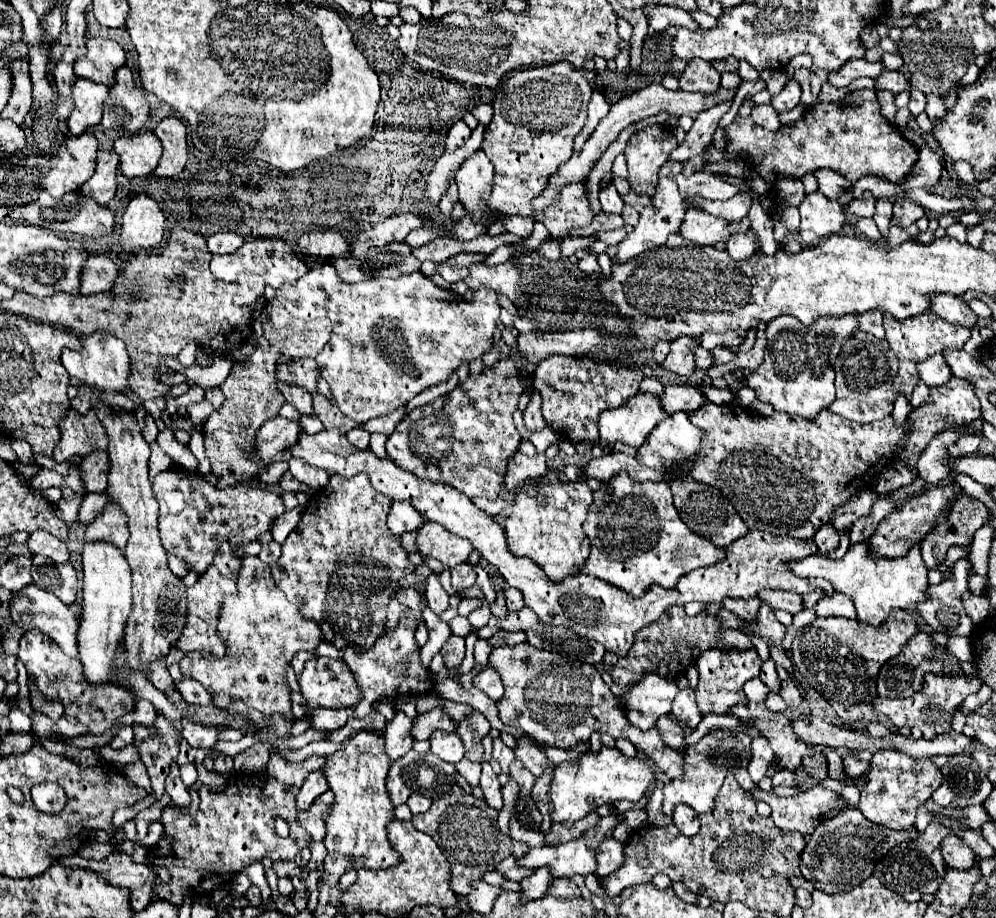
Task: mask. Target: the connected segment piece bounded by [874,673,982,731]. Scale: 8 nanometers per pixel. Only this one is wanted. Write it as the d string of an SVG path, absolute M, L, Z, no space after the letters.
M928 673L924 675L924 683L922 689L908 697L908 699L880 699L876 697L874 701L874 709L888 715L898 727L924 727L924 725L934 725L934 723L942 723L942 731L950 729L950 721L952 715L956 713L956 709L962 705L962 701L970 695L976 693L980 689L980 679L976 679L974 675L966 675L966 673L956 673L956 675L936 675L936 673Z

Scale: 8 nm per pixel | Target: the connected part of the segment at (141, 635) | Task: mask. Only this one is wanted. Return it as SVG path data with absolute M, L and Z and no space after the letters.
M96 403L94 411L106 429L110 439L110 461L112 469L108 473L108 497L120 503L128 515L130 539L124 549L126 561L132 569L132 613L126 621L126 651L128 667L144 671L150 661L164 659L170 647L176 643L186 619L186 585L182 579L172 575L166 563L166 551L158 537L158 503L152 495L152 485L148 479L148 457L150 447L142 437L140 425L132 411L118 405Z

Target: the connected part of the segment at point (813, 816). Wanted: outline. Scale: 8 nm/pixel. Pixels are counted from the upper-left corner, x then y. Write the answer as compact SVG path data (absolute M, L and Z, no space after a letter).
M818 785L794 797L778 797L774 791L762 791L754 787L746 791L754 801L766 801L772 807L772 819L780 829L798 831L810 835L816 827L830 817L830 803L834 801L834 791Z

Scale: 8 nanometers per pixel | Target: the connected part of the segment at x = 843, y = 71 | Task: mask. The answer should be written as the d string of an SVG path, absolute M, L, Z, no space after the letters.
M850 59L838 71L828 75L828 83L834 85L834 87L846 87L858 77L876 79L876 75L880 75L880 71L884 71L884 65L880 61L878 63L870 63L866 59Z

